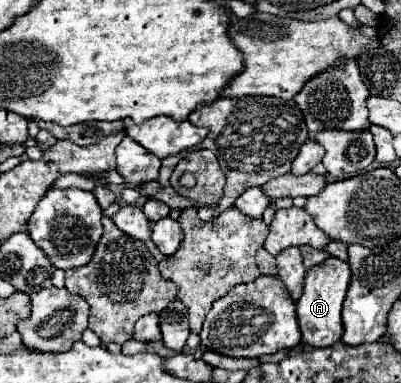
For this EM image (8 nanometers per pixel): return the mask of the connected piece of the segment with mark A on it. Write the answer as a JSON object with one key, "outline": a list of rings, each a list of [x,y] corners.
{"outline":[[[328,258],[326,262],[306,272],[302,296],[296,300],[296,314],[298,314],[298,322],[302,330],[302,342],[306,342],[308,346],[328,348],[340,342],[344,332],[340,312],[342,312],[342,302],[344,302],[348,284],[350,284],[350,276],[352,272],[348,268],[348,262],[342,262],[338,258]]]}

